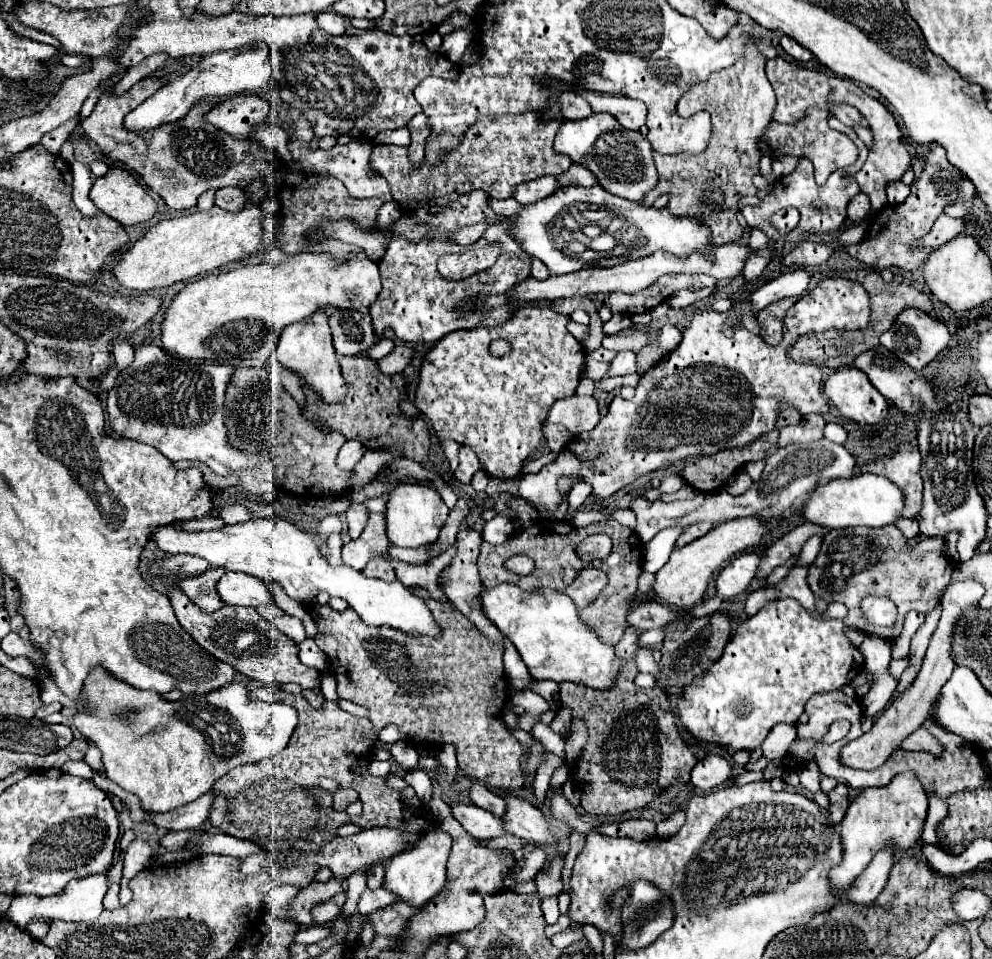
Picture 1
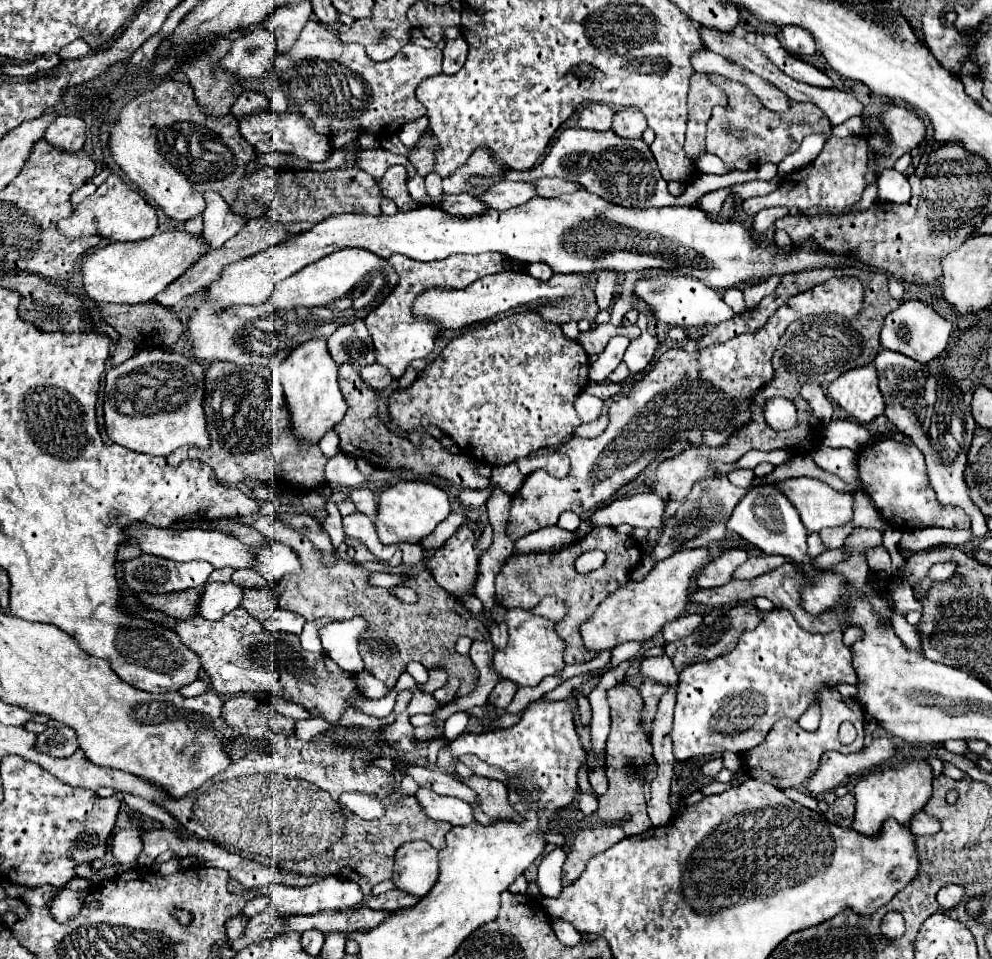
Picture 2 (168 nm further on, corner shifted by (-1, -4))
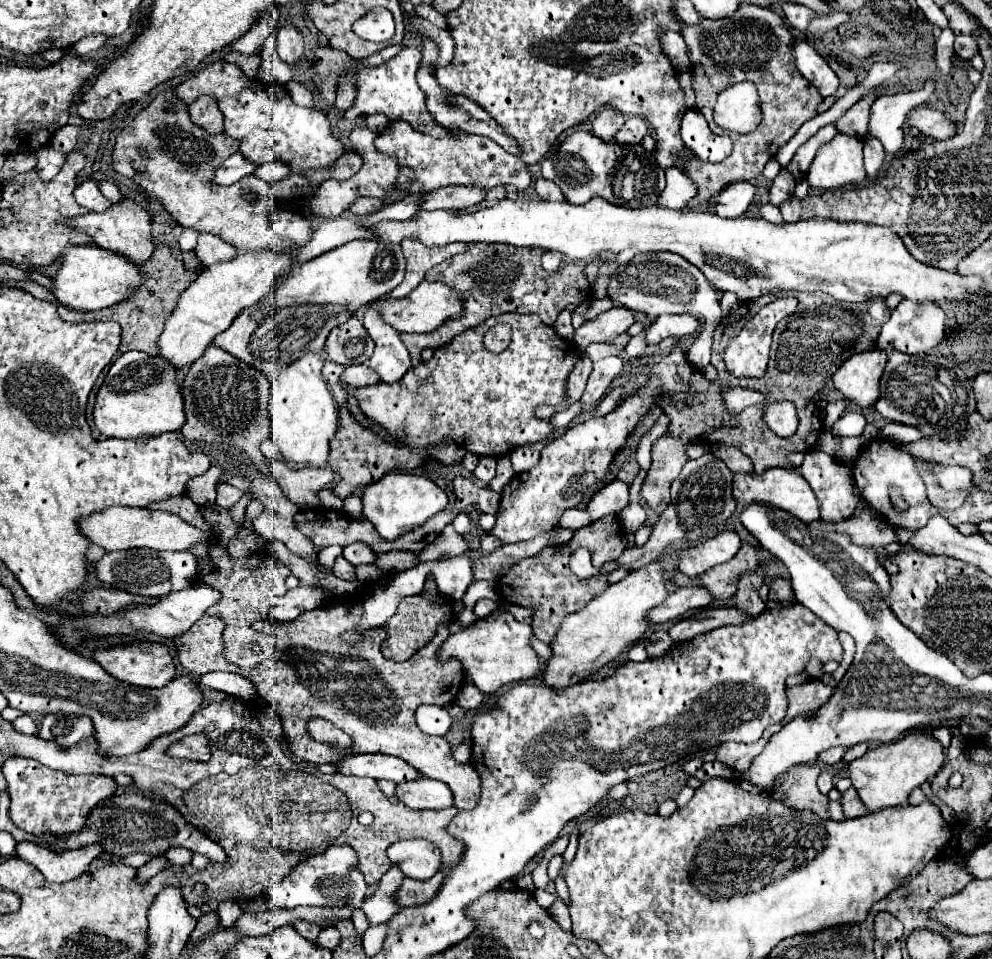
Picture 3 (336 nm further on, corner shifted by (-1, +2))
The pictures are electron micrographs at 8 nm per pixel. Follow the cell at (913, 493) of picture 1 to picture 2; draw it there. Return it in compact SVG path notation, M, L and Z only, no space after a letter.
M883 439L867 445L859 453L861 487L873 499L881 515L897 529L967 529L969 517L955 507L943 507L929 485L923 453L915 445L905 445L893 439Z

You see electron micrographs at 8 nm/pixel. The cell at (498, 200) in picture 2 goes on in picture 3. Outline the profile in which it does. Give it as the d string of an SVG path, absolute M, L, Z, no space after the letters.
M451 185L443 189L435 189L427 195L423 195L423 201L419 201L419 209L463 209L477 205L485 199L485 189L471 189L461 185Z

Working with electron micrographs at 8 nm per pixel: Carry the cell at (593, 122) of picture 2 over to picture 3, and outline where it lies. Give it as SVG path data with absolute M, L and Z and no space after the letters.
M603 109L601 113L597 113L597 117L593 119L593 133L603 139L603 141L611 141L615 137L615 133L623 127L625 117L613 109Z

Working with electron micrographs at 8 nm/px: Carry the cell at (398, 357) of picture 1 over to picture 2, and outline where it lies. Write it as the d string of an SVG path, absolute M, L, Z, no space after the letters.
M373 363L373 365L367 365L367 367L361 367L361 377L363 381L373 387L373 389L385 389L393 383L393 375L387 371L387 367L379 365L379 363Z

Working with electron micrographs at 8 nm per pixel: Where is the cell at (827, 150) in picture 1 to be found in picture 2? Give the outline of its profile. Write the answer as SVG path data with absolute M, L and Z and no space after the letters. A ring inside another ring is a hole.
M711 75L711 81L727 93L729 105L713 109L713 115L707 123L707 151L721 157L725 161L725 165L729 165L729 167L733 167L739 159L745 159L751 165L779 163L779 161L783 161L783 157L793 153L807 135L823 133L823 135L827 135L827 139L831 137L831 129L833 129L831 121L813 103L791 101L789 111L775 113L775 111L765 109L759 99L745 85L725 79L721 75ZM729 129L733 129L733 131L737 129L741 133L741 137L735 133L729 133Z

